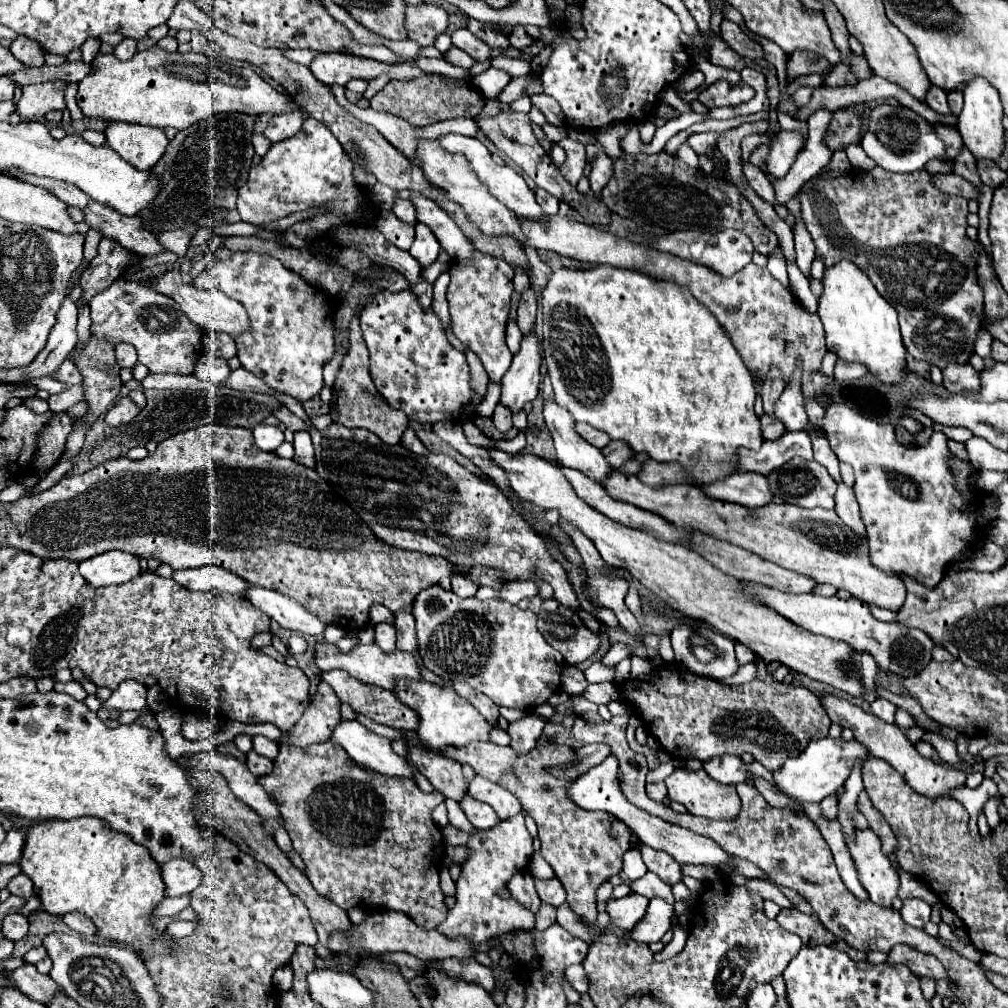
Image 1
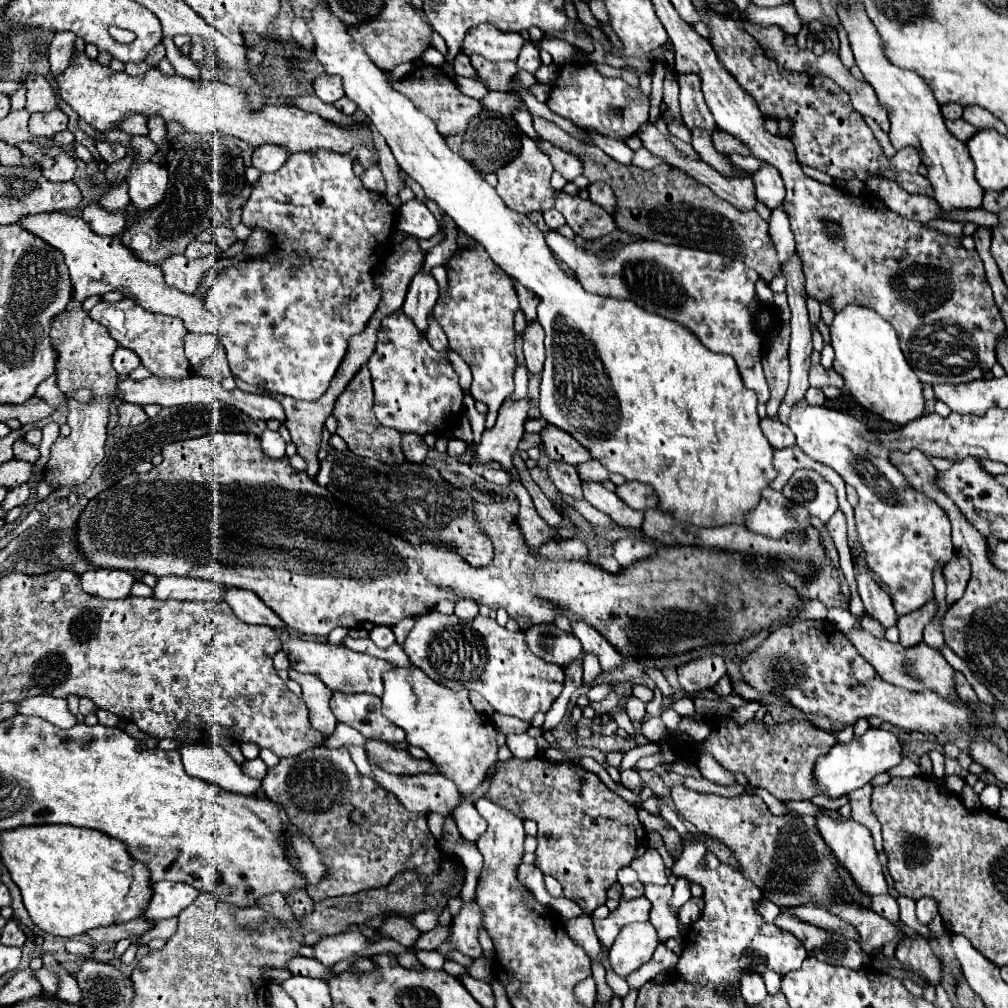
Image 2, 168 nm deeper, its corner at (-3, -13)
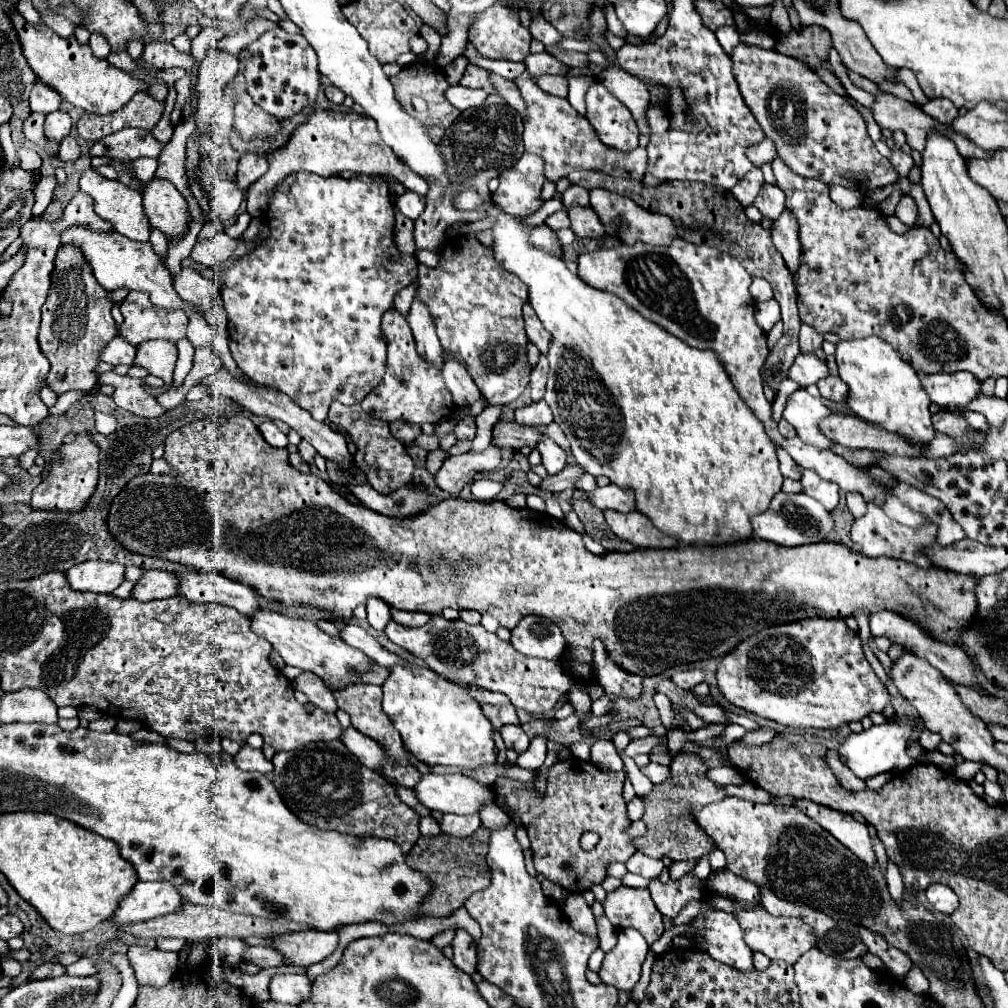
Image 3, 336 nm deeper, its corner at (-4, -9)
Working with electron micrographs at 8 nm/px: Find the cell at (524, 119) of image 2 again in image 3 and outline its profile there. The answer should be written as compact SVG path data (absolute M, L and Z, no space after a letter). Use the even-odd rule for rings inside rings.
M473 64L467 66L467 70L465 70L465 74L463 74L463 78L461 78L459 84L465 86L465 88L481 88L487 94L495 92L493 84L489 82L489 72L483 70L483 68L479 68L479 66L473 66Z

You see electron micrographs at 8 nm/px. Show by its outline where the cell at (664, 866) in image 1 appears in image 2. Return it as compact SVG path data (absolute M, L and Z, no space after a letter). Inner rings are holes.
M652 848L646 850L644 856L632 860L630 866L638 872L642 884L660 884L660 886L668 884L668 870L662 862L662 856Z

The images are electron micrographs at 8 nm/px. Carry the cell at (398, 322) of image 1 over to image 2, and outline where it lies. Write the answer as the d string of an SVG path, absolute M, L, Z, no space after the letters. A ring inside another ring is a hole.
M402 310L384 318L376 350L368 360L368 370L374 384L374 414L386 428L414 432L418 436L440 434L462 414L464 392L458 374Z

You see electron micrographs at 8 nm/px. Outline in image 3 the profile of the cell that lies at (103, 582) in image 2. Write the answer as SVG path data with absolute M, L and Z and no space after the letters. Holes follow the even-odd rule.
M89 560L73 566L69 572L65 572L65 576L69 580L69 586L77 592L109 594L125 580L123 570L125 568L121 564Z

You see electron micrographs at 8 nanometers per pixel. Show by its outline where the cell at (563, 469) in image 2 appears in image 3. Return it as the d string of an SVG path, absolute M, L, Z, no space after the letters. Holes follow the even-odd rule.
M539 438L537 450L543 456L543 466L549 474L559 474L565 468L565 452L551 440L551 438Z

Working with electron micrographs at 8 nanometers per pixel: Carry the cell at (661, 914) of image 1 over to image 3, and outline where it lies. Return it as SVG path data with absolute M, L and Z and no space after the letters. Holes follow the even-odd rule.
M625 928L619 932L617 946L605 954L599 978L603 984L615 986L617 990L631 992L641 976L641 964L649 952L645 938L633 930Z

